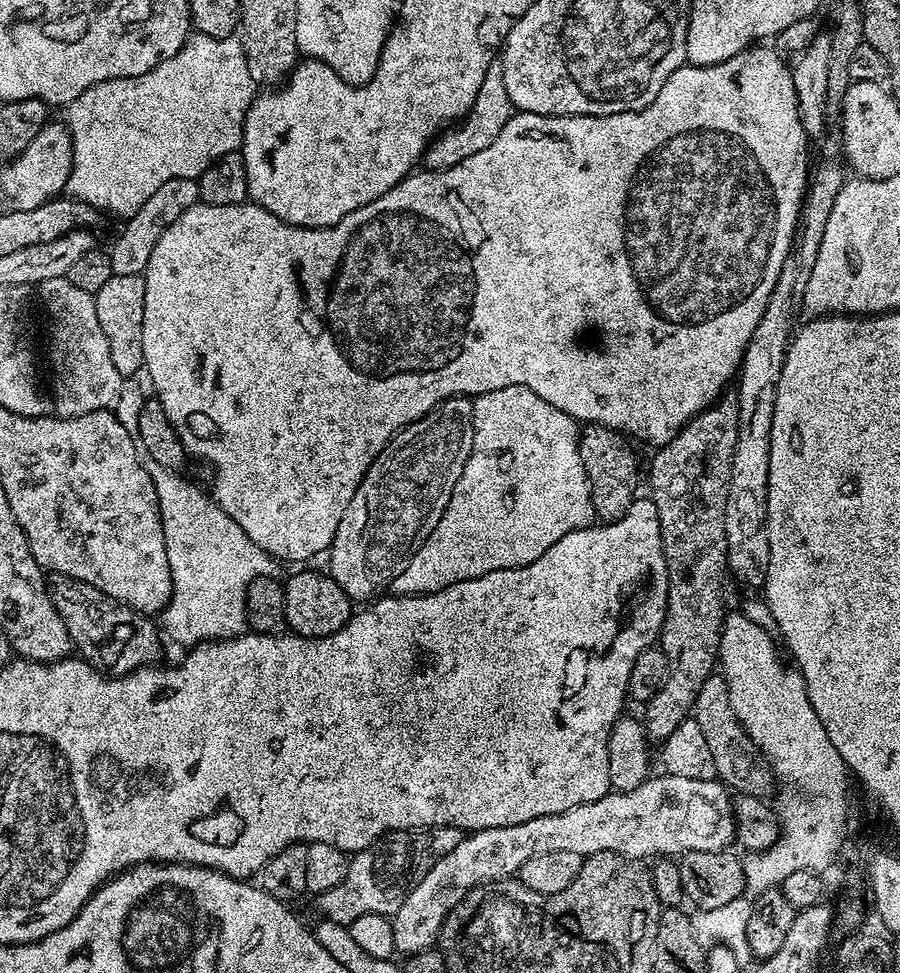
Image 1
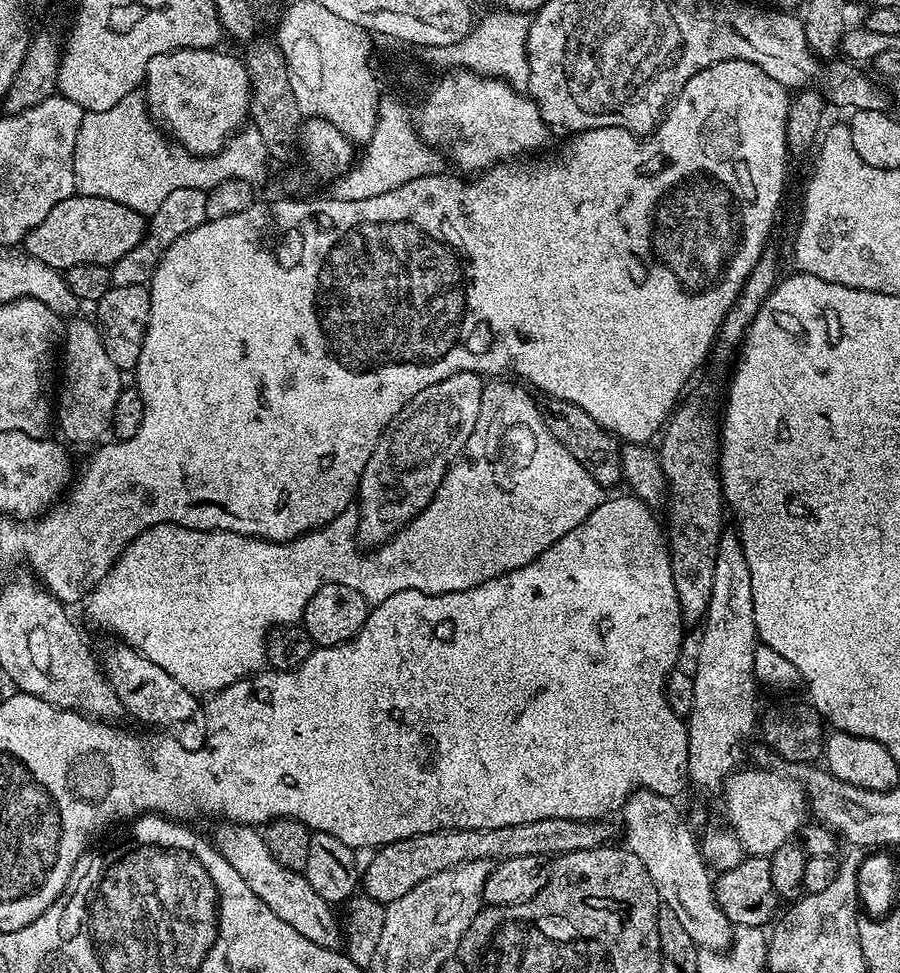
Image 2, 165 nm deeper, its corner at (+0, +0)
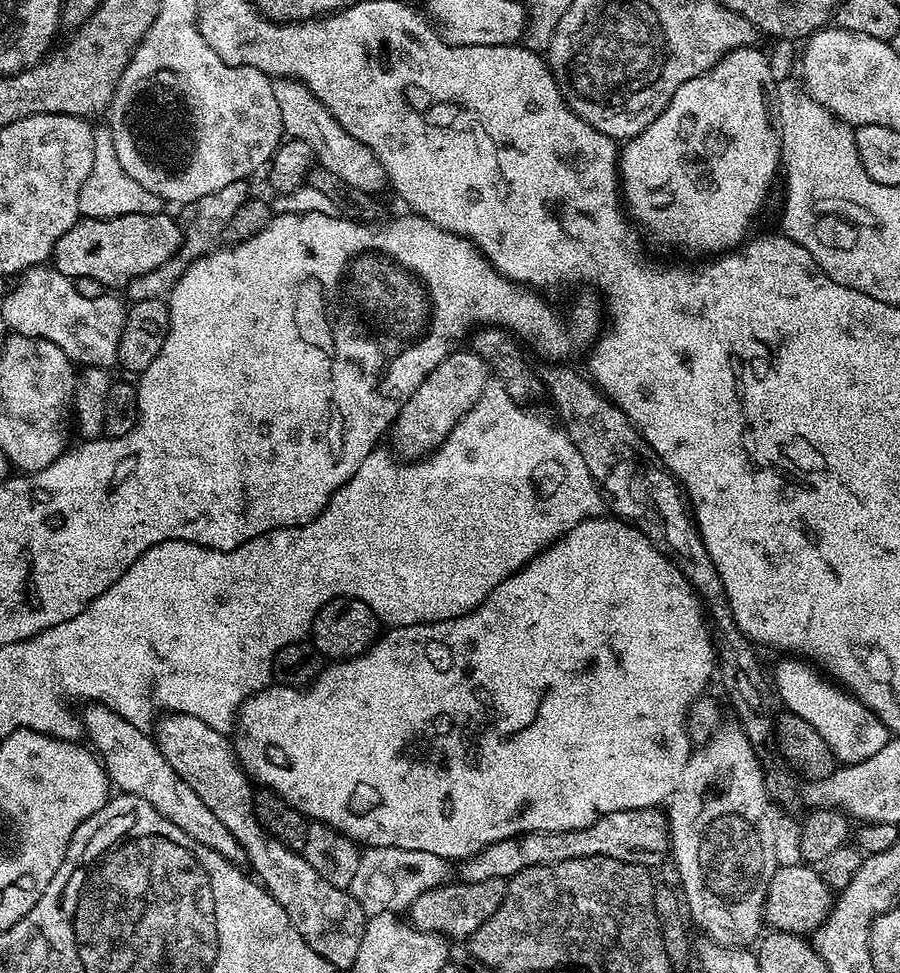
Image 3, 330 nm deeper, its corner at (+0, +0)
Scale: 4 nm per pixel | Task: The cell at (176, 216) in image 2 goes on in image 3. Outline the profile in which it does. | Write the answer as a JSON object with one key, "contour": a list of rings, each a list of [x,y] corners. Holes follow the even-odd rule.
{"contour":[[[242,180],[230,182],[230,186],[222,186],[220,190],[214,190],[212,194],[206,194],[202,198],[183,205],[179,209],[178,220],[182,225],[184,241],[180,244],[176,255],[171,256],[166,262],[162,262],[162,266],[158,266],[156,270],[150,270],[148,274],[142,274],[131,280],[126,286],[126,293],[128,292],[129,296],[127,299],[132,302],[161,299],[165,294],[171,292],[176,284],[176,279],[187,270],[192,261],[202,255],[207,255],[217,247],[218,241],[216,240],[220,236],[223,237],[230,218],[234,216],[234,210],[238,210],[238,206],[242,206],[242,202],[246,202],[250,198],[248,186]]]}

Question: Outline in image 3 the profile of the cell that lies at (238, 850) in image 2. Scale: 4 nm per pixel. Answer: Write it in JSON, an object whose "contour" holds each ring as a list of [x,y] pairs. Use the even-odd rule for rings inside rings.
{"contour":[[[89,703],[85,708],[88,709],[85,710],[84,716],[82,715],[83,735],[86,740],[88,736],[87,743],[103,764],[109,781],[115,787],[117,784],[120,787],[117,789],[123,795],[137,796],[150,802],[150,806],[154,806],[154,810],[158,810],[162,818],[174,822],[174,826],[178,826],[178,830],[186,830],[186,834],[190,834],[194,842],[210,846],[210,850],[222,854],[222,858],[226,858],[232,864],[240,866],[245,863],[244,851],[234,834],[230,834],[230,830],[226,830],[226,826],[222,826],[218,817],[206,807],[206,802],[202,802],[202,798],[198,798],[198,794],[194,794],[194,790],[186,786],[186,782],[174,770],[174,766],[170,766],[170,762],[166,762],[166,758],[160,753],[155,739],[149,733],[147,736],[144,728],[126,722],[126,718],[112,712],[104,704]]]}

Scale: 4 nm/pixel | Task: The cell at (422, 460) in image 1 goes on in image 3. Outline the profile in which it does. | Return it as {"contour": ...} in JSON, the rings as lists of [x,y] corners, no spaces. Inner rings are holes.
{"contour":[[[471,350],[450,353],[445,360],[438,362],[438,366],[434,366],[434,370],[430,370],[430,374],[426,374],[422,386],[418,386],[418,390],[414,390],[414,394],[410,394],[408,401],[400,407],[396,422],[390,429],[390,437],[396,443],[395,451],[408,462],[431,456],[442,442],[446,442],[454,426],[475,406],[478,398],[482,398],[482,390],[486,390],[489,383],[488,361],[479,354]]]}

